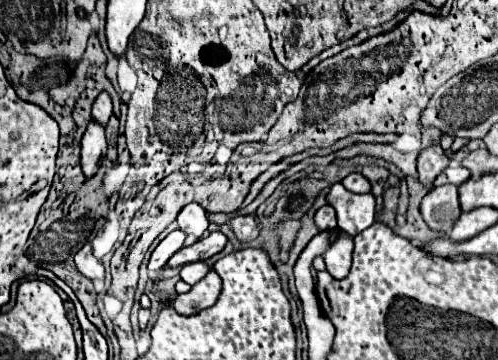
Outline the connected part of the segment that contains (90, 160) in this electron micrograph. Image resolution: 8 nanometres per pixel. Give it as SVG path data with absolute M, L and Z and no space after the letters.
M90 120L84 136L82 136L82 170L86 176L94 176L98 166L102 164L102 156L106 154L106 136L104 126L96 120Z

